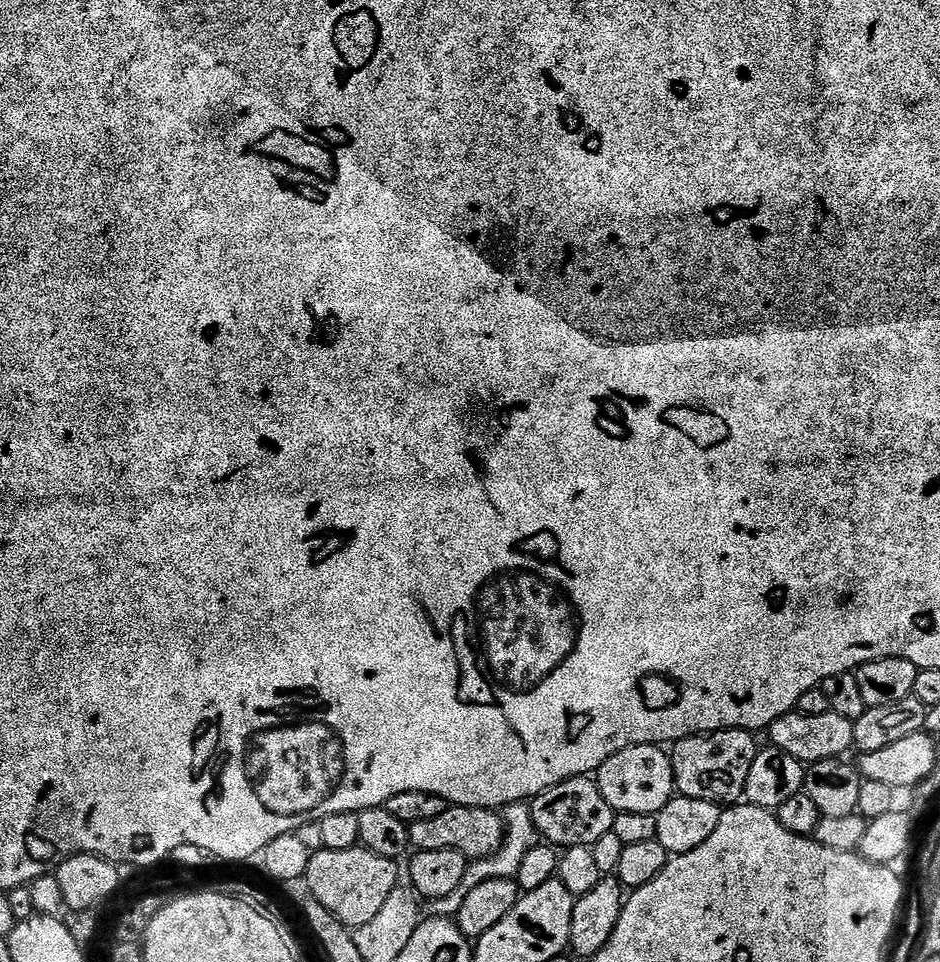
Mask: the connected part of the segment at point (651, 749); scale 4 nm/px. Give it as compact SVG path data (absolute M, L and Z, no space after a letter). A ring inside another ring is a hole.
M635 744L606 758L606 762L596 769L594 779L598 790L602 790L602 798L610 802L616 813L655 816L677 795L672 757L658 744Z

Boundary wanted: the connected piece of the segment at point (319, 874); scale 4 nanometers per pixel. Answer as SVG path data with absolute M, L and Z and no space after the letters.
M357 846L350 850L330 850L312 853L308 864L306 883L308 888L346 927L353 930L366 926L370 918L378 915L378 910L386 903L386 898L398 886L396 880L397 861L387 860L370 849Z

